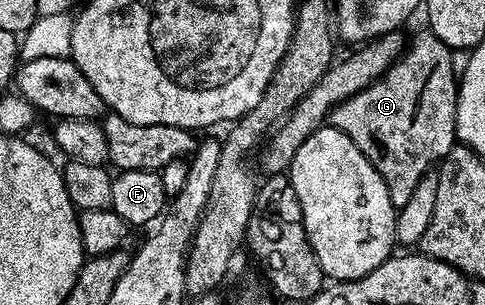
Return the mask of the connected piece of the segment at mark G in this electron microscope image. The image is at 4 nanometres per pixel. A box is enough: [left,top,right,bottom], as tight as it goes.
[330,28,460,208]

